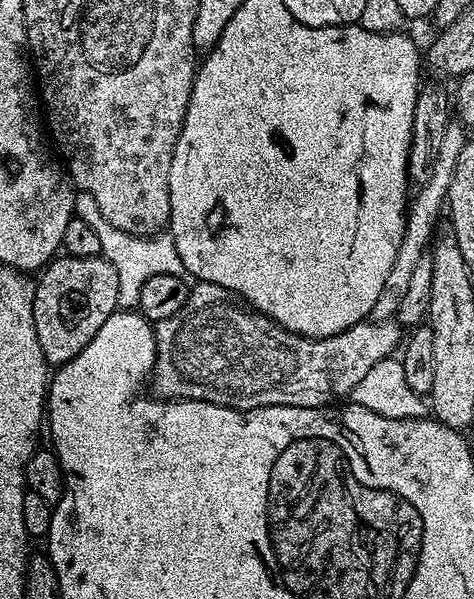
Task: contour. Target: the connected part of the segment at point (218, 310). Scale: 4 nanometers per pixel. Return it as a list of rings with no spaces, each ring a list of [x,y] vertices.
[[[196,281],[182,311],[174,311],[170,319],[155,322],[154,328],[156,359],[152,362],[150,382],[156,388],[155,396],[173,401],[205,401],[231,409],[257,409],[271,405],[307,409],[327,406],[335,402],[332,401],[335,397],[347,398],[366,371],[370,371],[374,363],[393,356],[402,341],[401,326],[392,319],[361,323],[329,337],[303,337],[282,328],[265,313],[250,311],[235,293],[209,281]]]

